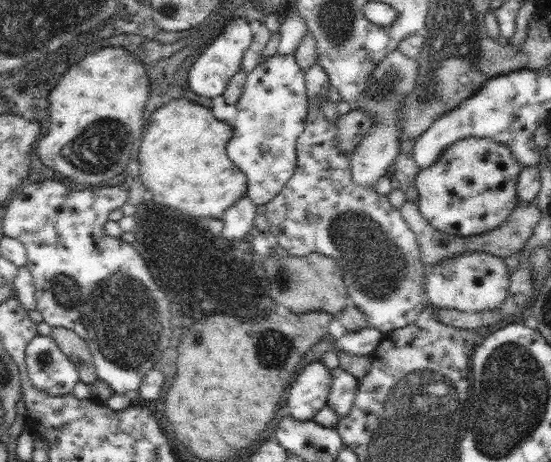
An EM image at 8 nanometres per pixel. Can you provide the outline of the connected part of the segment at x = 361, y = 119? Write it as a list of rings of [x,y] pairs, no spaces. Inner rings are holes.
[[[353,108],[346,115],[341,115],[337,122],[337,143],[341,153],[348,156],[357,149],[357,145],[373,129],[374,116],[363,109]]]

